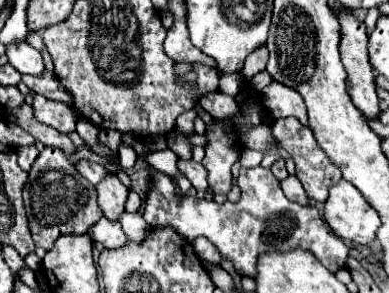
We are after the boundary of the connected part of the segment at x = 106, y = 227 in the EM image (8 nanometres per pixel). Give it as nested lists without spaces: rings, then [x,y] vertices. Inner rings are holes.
[[[102,217],[92,229],[90,235],[94,241],[100,241],[106,249],[120,249],[128,243],[128,237],[124,235],[120,223],[112,223],[106,217]]]

